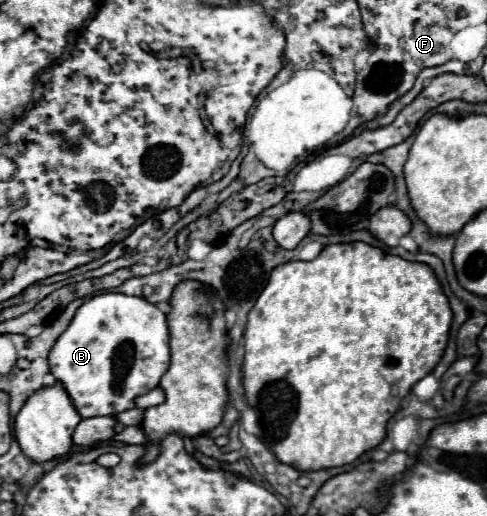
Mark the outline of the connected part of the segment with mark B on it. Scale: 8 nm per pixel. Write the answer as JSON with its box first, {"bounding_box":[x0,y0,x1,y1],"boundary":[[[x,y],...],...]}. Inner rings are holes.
{"bounding_box":[48,292,170,418],"boundary":[[[118,292],[98,294],[78,308],[68,330],[52,346],[48,364],[50,374],[54,374],[54,378],[64,386],[82,418],[118,416],[126,410],[132,410],[138,396],[156,388],[170,366],[170,332],[166,314],[138,296],[126,296]]]}

